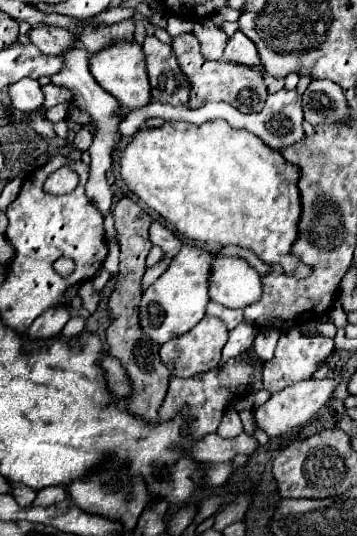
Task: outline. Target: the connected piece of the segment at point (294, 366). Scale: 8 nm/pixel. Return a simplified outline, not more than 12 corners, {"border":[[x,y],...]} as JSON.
{"border":[[282,332],[264,388],[274,394],[312,378],[334,350],[322,334]]}

